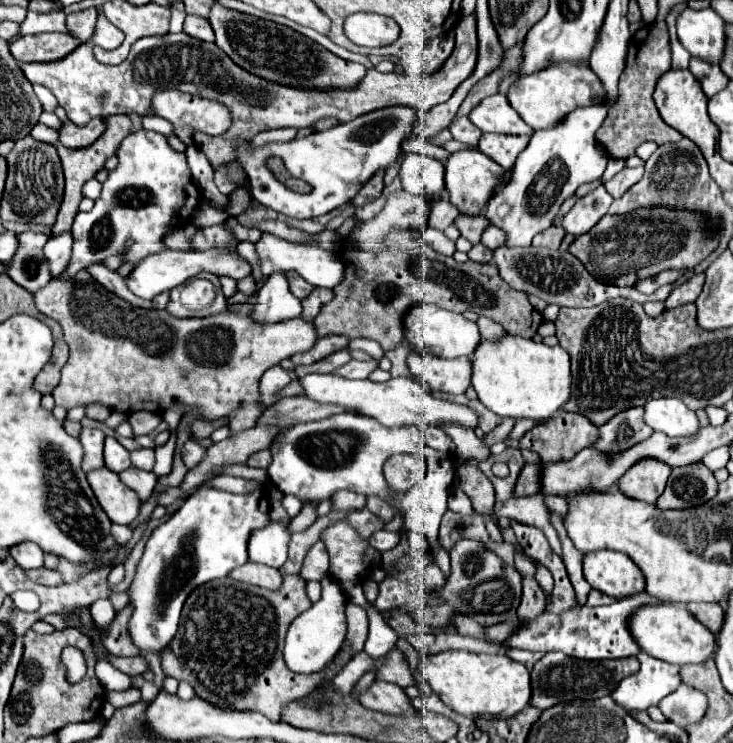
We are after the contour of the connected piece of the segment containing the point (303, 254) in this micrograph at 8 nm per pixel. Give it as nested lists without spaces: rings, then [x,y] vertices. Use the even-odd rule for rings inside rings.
[[[263,232],[261,240],[257,242],[257,256],[261,262],[261,272],[263,278],[267,278],[271,272],[277,270],[295,270],[299,272],[307,282],[311,282],[313,286],[325,286],[325,288],[335,288],[341,280],[343,280],[343,262],[337,260],[339,256],[335,252],[323,250],[319,246],[309,246],[309,244],[295,244],[295,242],[287,242],[275,234]]]

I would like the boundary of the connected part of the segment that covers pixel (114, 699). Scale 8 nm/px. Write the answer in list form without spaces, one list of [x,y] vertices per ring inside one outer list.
[[[129,688],[129,690],[123,690],[123,692],[109,692],[107,694],[107,700],[115,706],[115,708],[125,708],[125,706],[131,706],[135,702],[141,700],[141,694],[137,688]]]

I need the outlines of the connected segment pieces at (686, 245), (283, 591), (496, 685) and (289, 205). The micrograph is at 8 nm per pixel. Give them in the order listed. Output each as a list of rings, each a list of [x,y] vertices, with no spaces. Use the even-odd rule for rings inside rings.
[[[655,208],[625,216],[607,214],[587,234],[577,236],[569,252],[585,262],[587,270],[601,282],[633,286],[639,278],[655,276],[663,270],[693,268],[715,248],[715,242],[703,242],[703,218],[699,214]]]
[[[283,574],[279,590],[243,584],[229,576],[205,582],[189,594],[179,630],[169,650],[163,648],[159,654],[163,672],[177,680],[187,680],[195,694],[217,706],[259,710],[277,722],[289,702],[311,694],[325,678],[323,670],[315,674],[291,672],[283,660],[287,626],[309,606],[305,580],[299,574]]]
[[[447,650],[423,658],[421,670],[433,692],[457,714],[471,720],[483,716],[511,718],[531,702],[531,672],[509,656],[489,656],[465,650]]]
[[[389,106],[373,110],[371,114],[363,114],[331,130],[301,136],[299,140],[275,142],[261,148],[251,148],[249,142],[237,142],[237,160],[249,176],[251,194],[257,202],[289,218],[317,218],[339,208],[345,202],[351,202],[371,176],[393,166],[401,154],[401,144],[413,136],[419,118],[421,112],[417,108]],[[275,156],[283,160],[287,172],[293,178],[305,180],[311,186],[309,194],[293,192],[275,178],[275,174],[267,168],[267,160]]]

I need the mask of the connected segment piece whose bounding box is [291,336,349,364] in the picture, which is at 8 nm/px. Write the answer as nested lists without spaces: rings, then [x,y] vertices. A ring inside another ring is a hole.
[[[325,336],[325,338],[319,338],[311,350],[295,354],[291,360],[295,364],[313,364],[313,362],[323,360],[329,354],[339,352],[339,350],[343,350],[347,346],[349,346],[349,338],[347,336]]]

